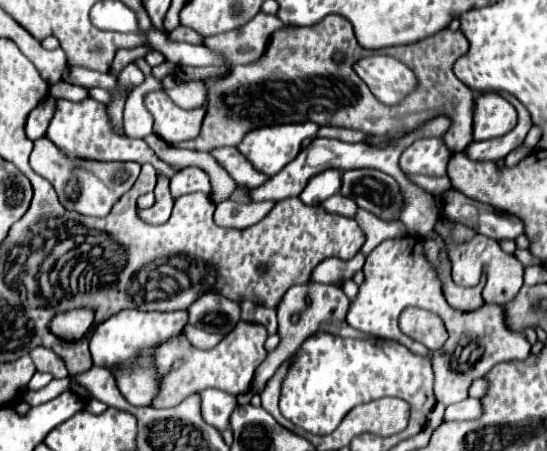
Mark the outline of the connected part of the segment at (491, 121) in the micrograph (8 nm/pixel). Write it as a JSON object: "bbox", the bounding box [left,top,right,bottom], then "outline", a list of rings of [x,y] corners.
{"bbox":[474,94,518,140],"outline":[[[480,94],[474,100],[474,140],[500,138],[518,122],[516,108],[498,94]]]}

